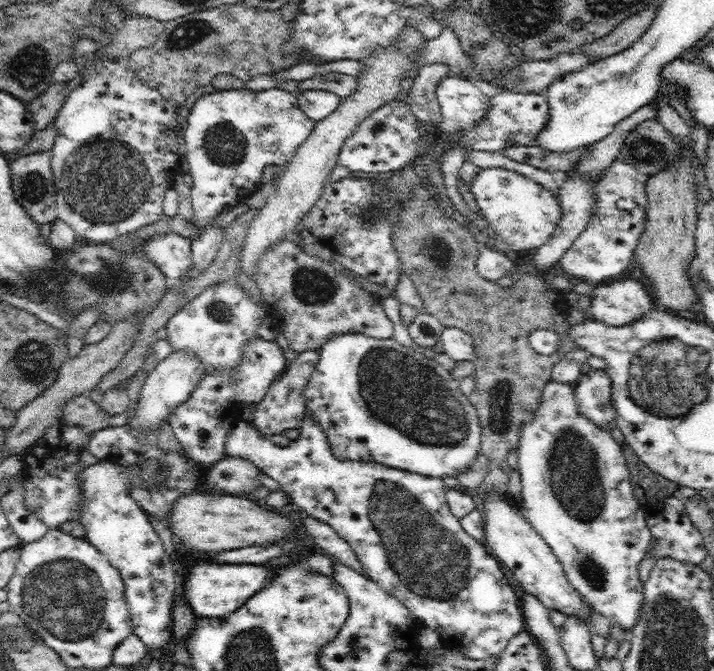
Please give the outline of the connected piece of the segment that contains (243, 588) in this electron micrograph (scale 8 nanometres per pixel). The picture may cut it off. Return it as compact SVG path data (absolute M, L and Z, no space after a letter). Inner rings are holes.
M200 562L187 570L179 585L179 595L185 598L197 619L228 617L241 608L250 596L264 588L266 580L274 578L276 566L256 566L256 564L208 564Z

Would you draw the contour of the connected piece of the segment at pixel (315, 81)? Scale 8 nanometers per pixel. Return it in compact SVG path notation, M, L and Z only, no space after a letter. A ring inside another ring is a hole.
M330 72L300 82L294 94L300 96L306 90L316 89L334 92L339 98L344 98L351 96L357 90L357 80L348 74Z

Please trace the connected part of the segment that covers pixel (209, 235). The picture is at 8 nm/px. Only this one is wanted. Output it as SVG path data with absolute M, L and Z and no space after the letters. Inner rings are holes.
M209 227L199 238L191 241L193 266L196 272L204 272L212 264L225 238L225 228Z

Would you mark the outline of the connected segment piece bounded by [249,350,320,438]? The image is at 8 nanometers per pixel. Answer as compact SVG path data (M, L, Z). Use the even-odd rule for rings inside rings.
M304 351L298 353L293 361L288 361L282 376L272 382L266 396L256 403L253 419L249 421L250 425L254 425L262 435L270 438L272 435L279 435L290 428L300 429L306 410L303 388L308 384L308 379L312 376L316 364L318 364L319 356L319 351Z

